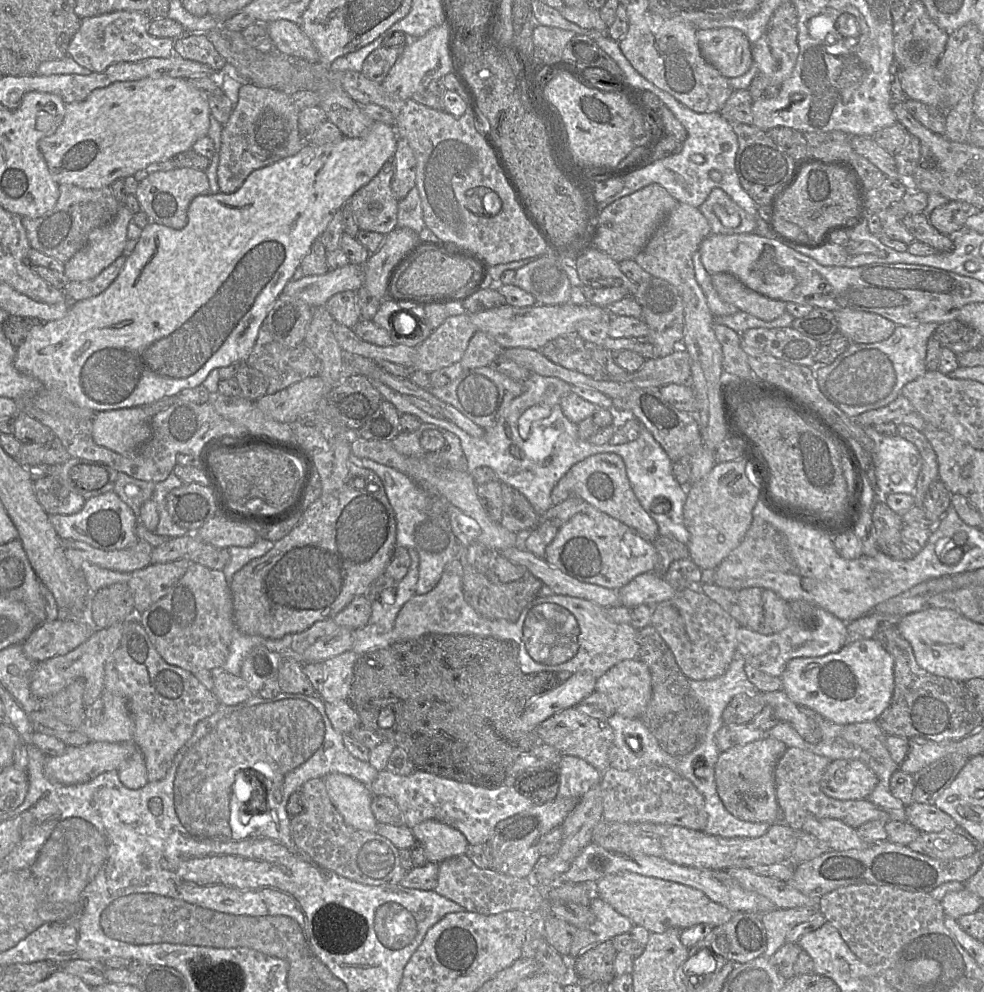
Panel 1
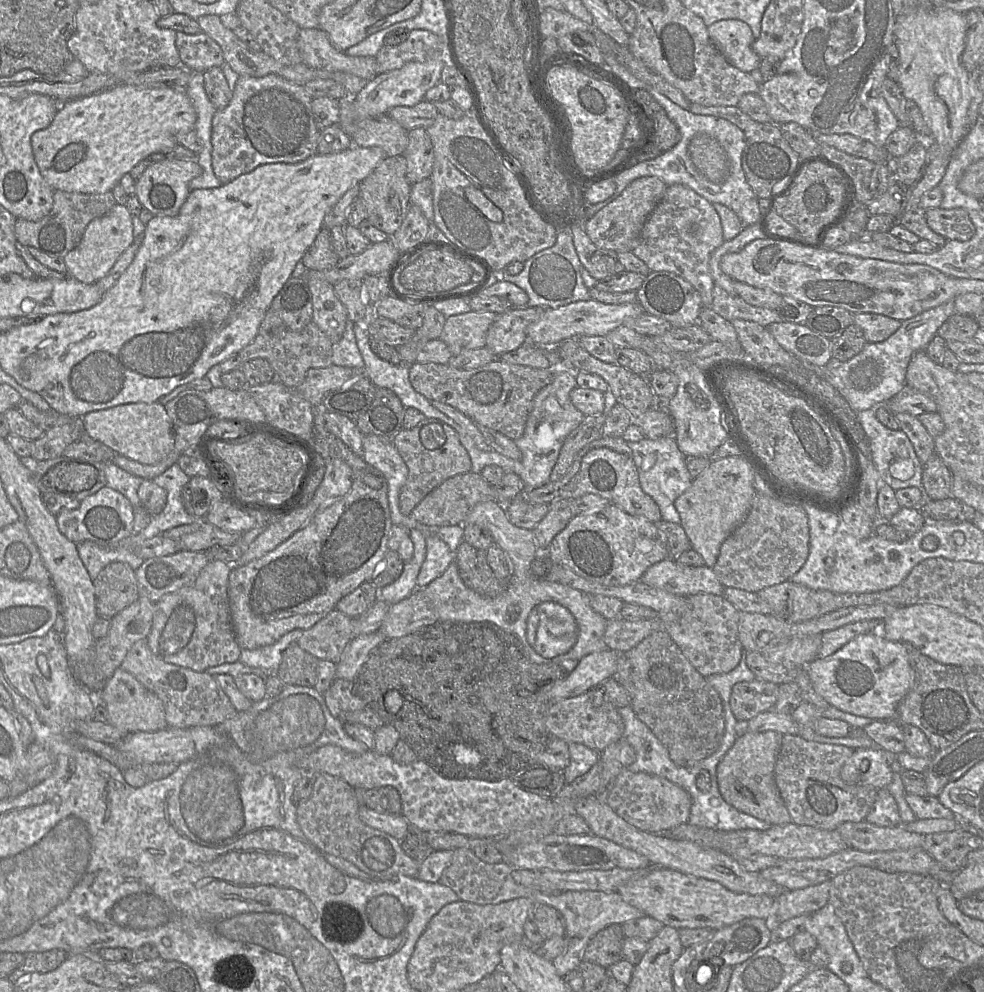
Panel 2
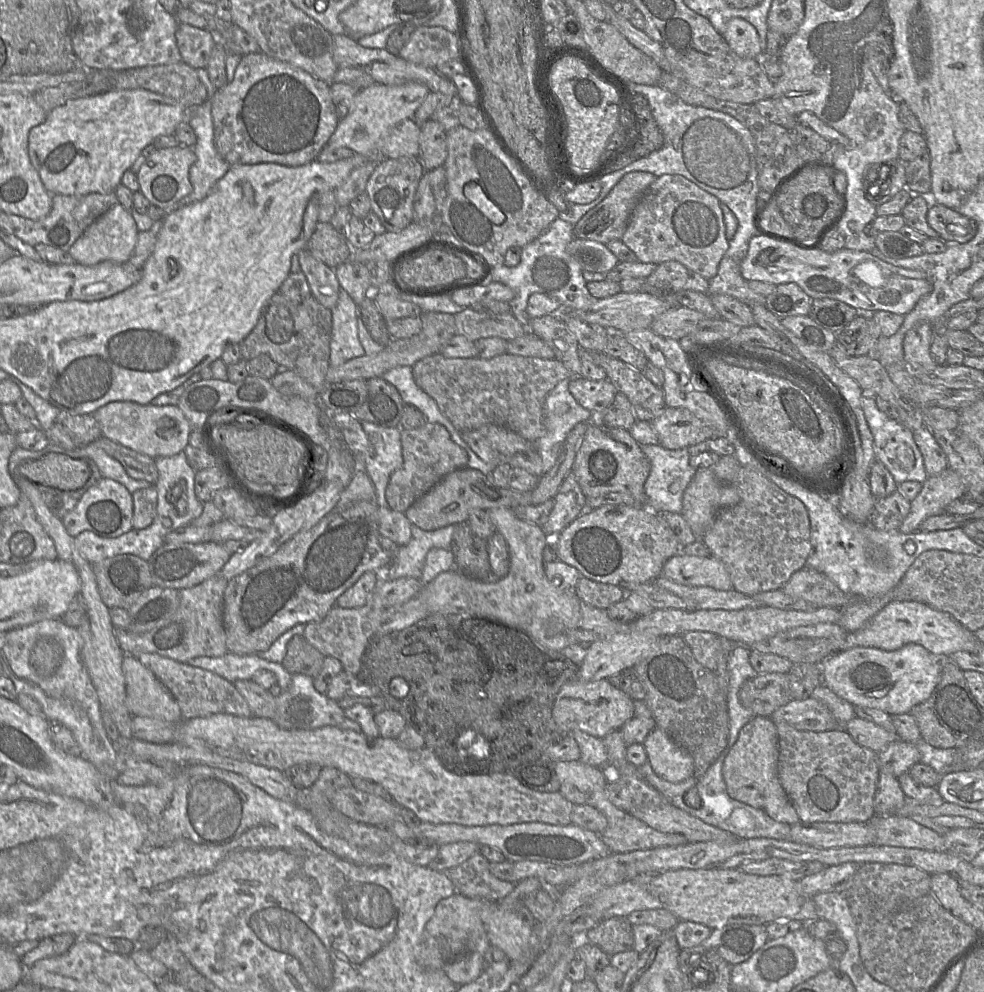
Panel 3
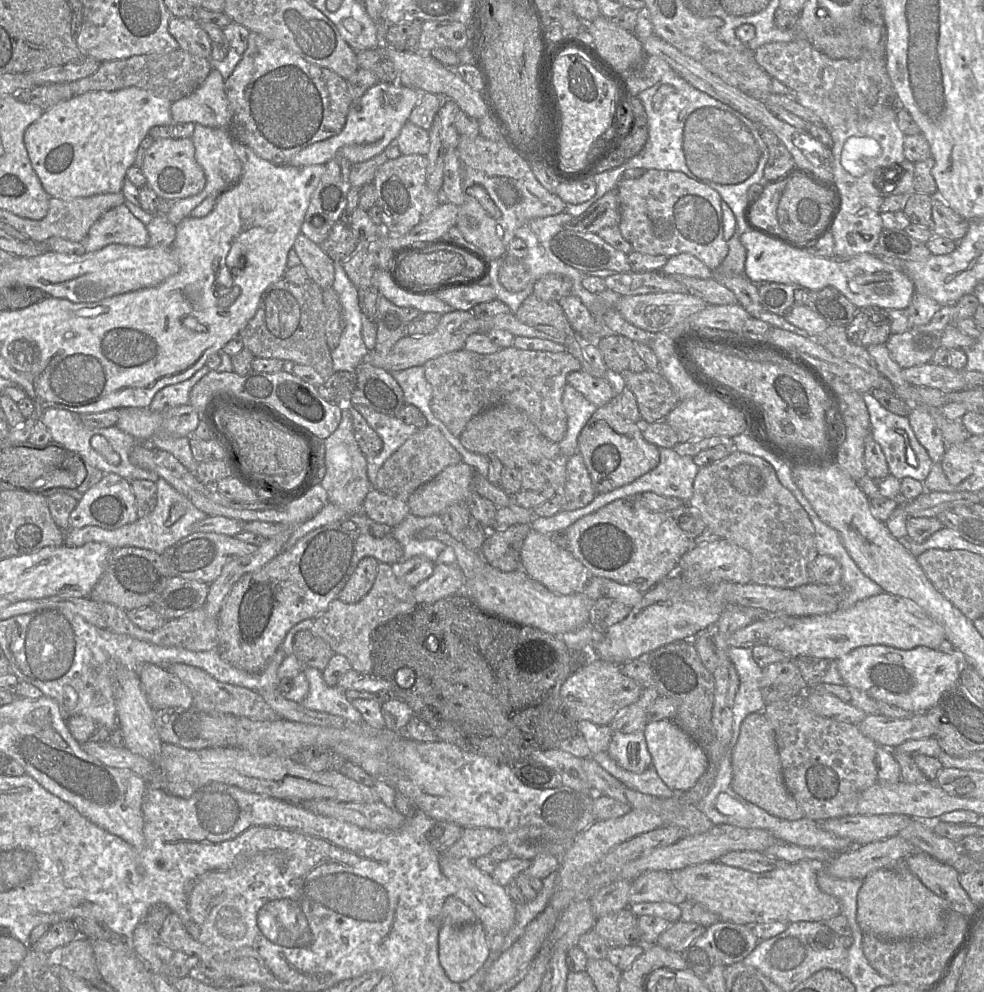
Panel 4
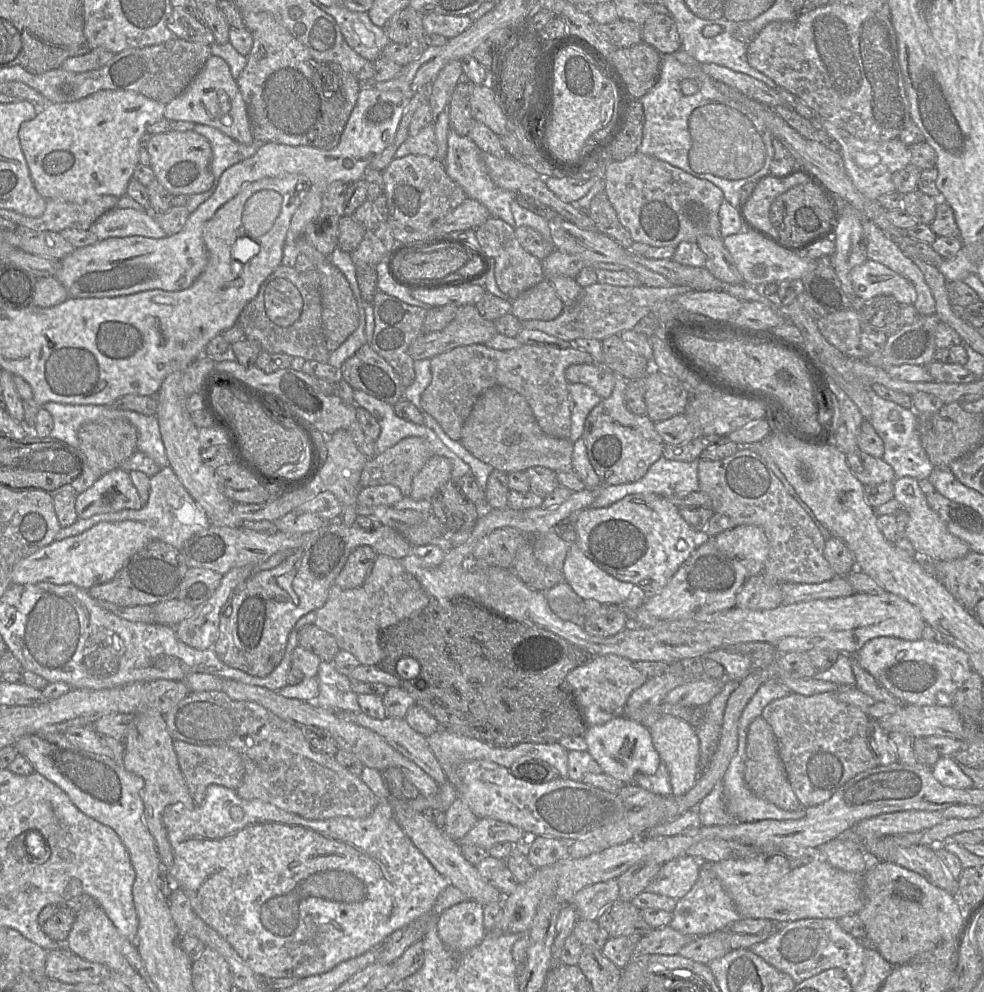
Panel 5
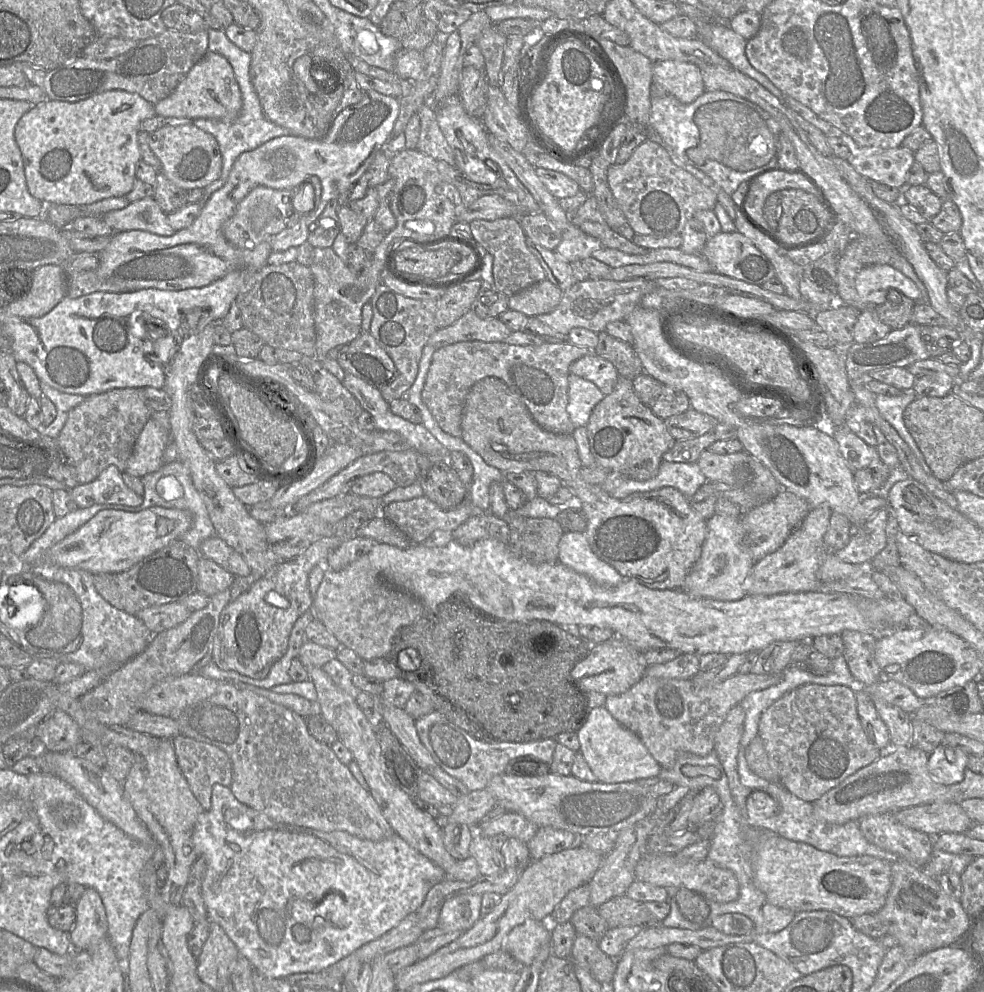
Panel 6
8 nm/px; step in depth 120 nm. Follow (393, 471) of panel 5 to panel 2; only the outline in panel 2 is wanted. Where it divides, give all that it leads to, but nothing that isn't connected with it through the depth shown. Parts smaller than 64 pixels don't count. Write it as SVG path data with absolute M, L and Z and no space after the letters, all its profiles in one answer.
M426 418L412 429L401 429L394 437L393 444L408 469L407 480L399 494L399 508L404 515L411 515L413 509L447 479L471 471L470 456L461 445L458 434L439 419Z

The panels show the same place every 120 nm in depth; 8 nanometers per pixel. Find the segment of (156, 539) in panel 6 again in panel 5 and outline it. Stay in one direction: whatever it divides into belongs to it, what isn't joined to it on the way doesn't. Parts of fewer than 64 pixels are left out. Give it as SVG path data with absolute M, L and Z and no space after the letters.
M132 520L120 522L100 522L85 532L54 541L19 560L12 568L12 584L37 584L49 582L57 585L74 584L85 590L109 582L130 558L156 540L158 529L149 523Z

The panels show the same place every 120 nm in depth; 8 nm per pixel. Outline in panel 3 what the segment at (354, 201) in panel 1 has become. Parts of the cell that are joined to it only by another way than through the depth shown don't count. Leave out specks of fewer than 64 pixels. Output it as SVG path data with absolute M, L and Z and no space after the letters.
M415 156L382 159L371 174L366 193L371 203L371 211L380 219L386 231L398 232L413 221L413 200L424 168Z

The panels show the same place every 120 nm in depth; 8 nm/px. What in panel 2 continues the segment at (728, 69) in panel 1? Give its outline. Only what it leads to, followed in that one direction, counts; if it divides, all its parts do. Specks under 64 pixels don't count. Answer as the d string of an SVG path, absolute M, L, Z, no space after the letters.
M727 19L707 28L710 39L730 64L747 73L759 69L762 58L753 51L755 38L748 24Z

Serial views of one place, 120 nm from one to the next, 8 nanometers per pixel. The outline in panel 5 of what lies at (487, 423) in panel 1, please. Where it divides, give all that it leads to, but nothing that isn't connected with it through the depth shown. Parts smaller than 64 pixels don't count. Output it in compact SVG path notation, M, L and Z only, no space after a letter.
M485 344L459 346L430 359L432 379L421 396L421 405L454 441L460 441L462 427L468 418L477 398L488 388L502 385L521 394L531 407L540 429L555 438L569 439L571 433L571 398L568 391L566 369L574 364L592 364L593 357L586 351L575 347L560 349L556 347L521 345L510 350L497 350Z

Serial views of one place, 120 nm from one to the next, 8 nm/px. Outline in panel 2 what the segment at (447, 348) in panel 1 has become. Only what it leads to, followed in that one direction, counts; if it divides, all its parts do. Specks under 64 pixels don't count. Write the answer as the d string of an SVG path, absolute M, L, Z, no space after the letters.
M475 312L452 315L446 318L439 339L449 348L453 356L484 347L486 334L496 319L494 312Z

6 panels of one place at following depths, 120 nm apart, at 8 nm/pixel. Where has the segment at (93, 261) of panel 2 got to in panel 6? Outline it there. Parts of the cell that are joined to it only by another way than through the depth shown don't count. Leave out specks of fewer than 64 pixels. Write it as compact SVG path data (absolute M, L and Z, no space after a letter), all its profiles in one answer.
M154 197L130 202L126 207L105 213L101 218L114 232L143 230L159 236L171 236L175 233L167 214Z

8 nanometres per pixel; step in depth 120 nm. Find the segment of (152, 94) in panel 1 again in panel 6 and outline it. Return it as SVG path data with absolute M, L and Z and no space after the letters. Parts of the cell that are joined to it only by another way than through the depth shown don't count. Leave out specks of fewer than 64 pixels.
M108 90L77 102L45 100L33 105L14 131L30 194L46 205L88 205L111 197L125 197L133 188L136 165L142 158L138 144L141 123L155 115L154 104L124 90Z

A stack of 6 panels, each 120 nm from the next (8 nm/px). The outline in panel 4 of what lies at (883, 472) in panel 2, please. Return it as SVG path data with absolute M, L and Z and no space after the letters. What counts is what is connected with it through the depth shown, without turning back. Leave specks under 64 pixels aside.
M869 391L863 393L862 396L869 413L870 434L885 455L889 473L898 480L911 477L923 482L928 477L933 462L927 450L916 438L908 416L900 416L888 411Z

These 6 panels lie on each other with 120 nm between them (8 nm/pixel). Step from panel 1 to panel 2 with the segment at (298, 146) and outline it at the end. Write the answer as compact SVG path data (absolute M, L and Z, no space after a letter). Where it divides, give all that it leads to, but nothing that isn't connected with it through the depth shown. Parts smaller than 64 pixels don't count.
M269 74L263 77L239 75L230 103L212 118L212 168L222 184L267 163L298 163L317 153L320 130L312 111L312 97L304 87Z

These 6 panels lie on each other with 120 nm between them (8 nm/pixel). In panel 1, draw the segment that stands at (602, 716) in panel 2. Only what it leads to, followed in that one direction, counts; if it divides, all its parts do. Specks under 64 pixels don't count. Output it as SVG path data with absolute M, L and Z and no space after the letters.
M576 707L564 709L540 723L535 729L537 740L553 746L562 756L576 756L592 765L603 774L610 766L608 750L612 745L614 732L606 720L593 718Z

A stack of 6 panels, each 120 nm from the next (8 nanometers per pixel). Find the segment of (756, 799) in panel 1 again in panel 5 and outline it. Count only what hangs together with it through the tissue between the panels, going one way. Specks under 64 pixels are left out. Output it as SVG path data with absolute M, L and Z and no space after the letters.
M761 715L756 717L747 729L744 753L744 780L747 787L757 797L783 810L795 811L802 806L788 781L785 768L778 754L777 741L773 730Z

